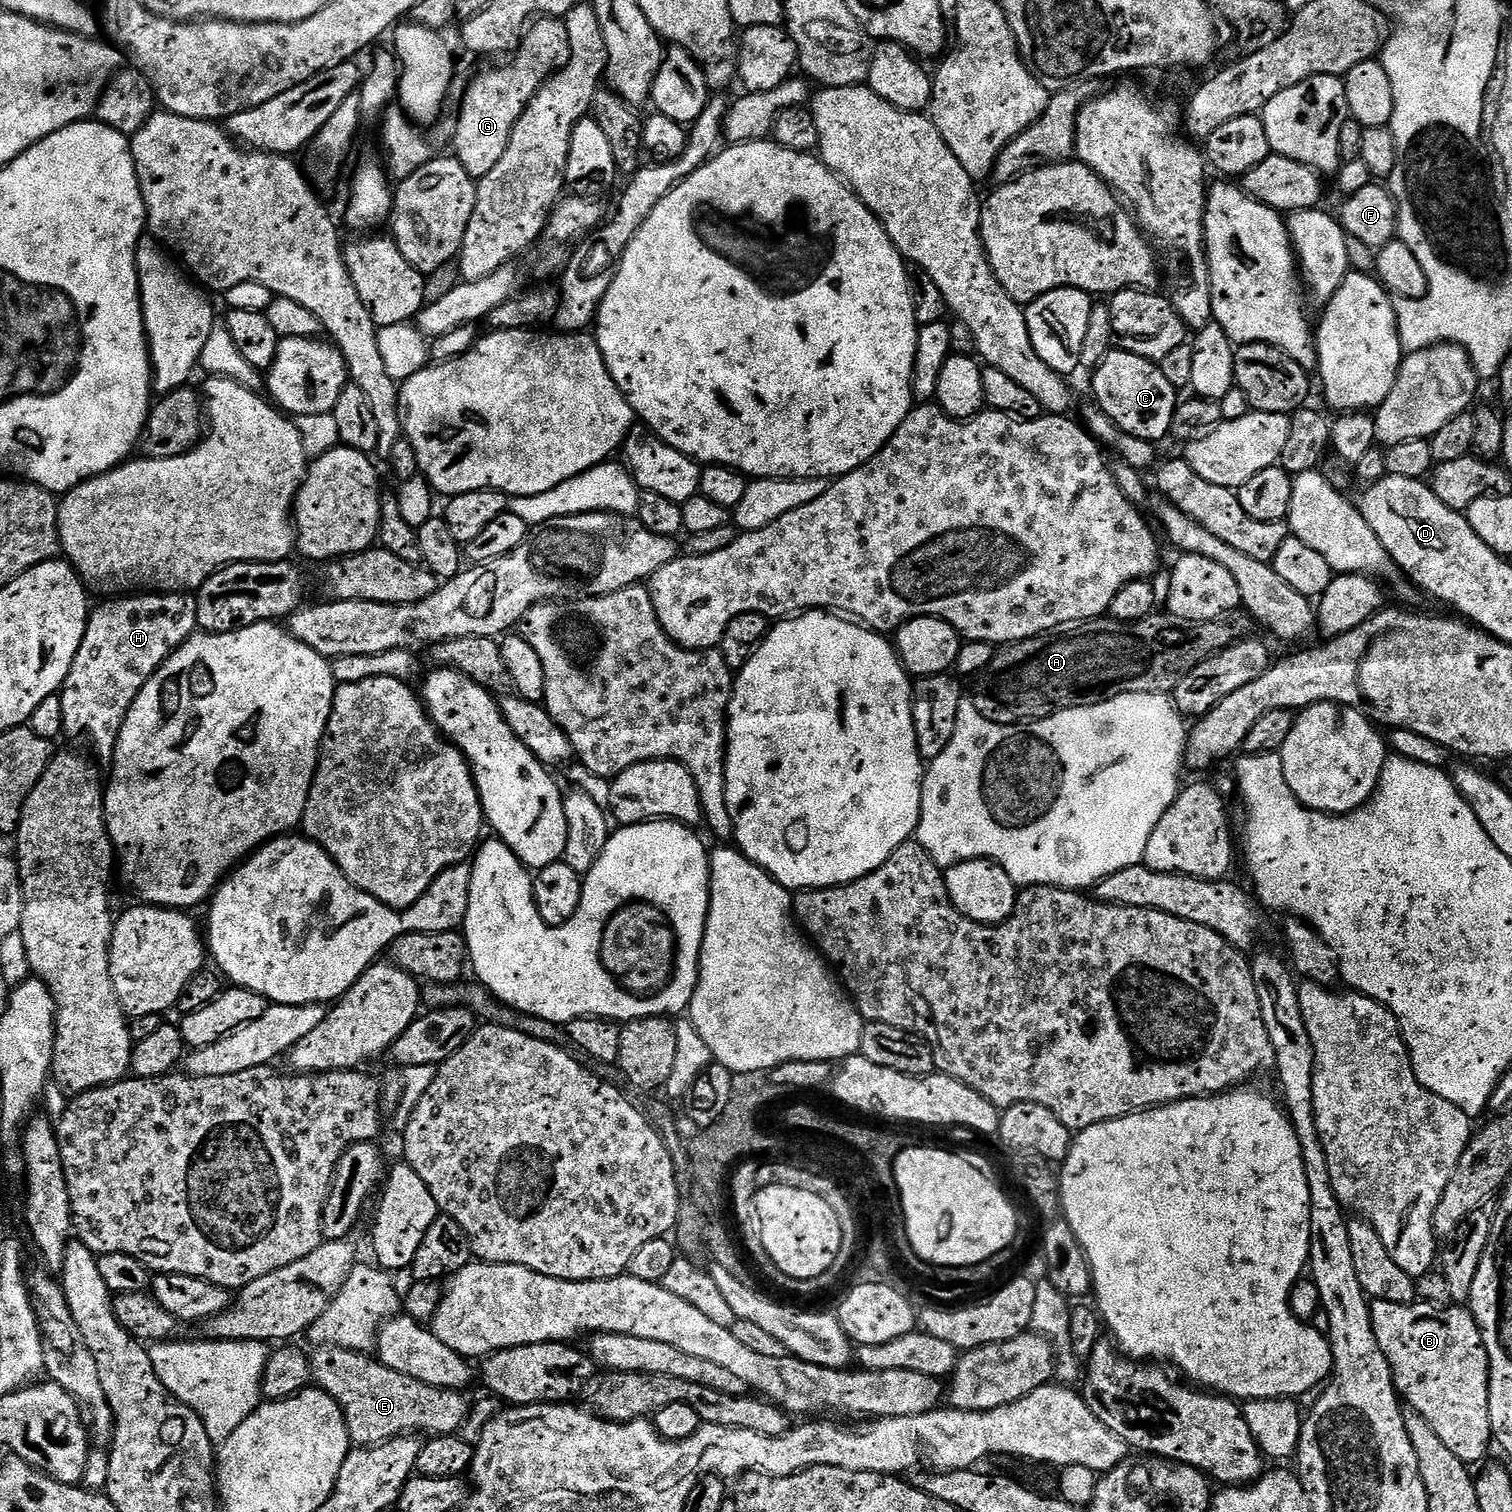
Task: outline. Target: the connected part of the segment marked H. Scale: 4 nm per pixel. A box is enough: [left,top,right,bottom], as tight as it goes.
[58,592,198,762]

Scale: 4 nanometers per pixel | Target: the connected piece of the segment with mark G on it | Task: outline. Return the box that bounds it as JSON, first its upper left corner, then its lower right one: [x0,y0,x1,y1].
[452,16,570,178]

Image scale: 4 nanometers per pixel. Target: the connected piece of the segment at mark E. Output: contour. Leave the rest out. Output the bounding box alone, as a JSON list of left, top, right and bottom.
[310,1346,470,1445]

